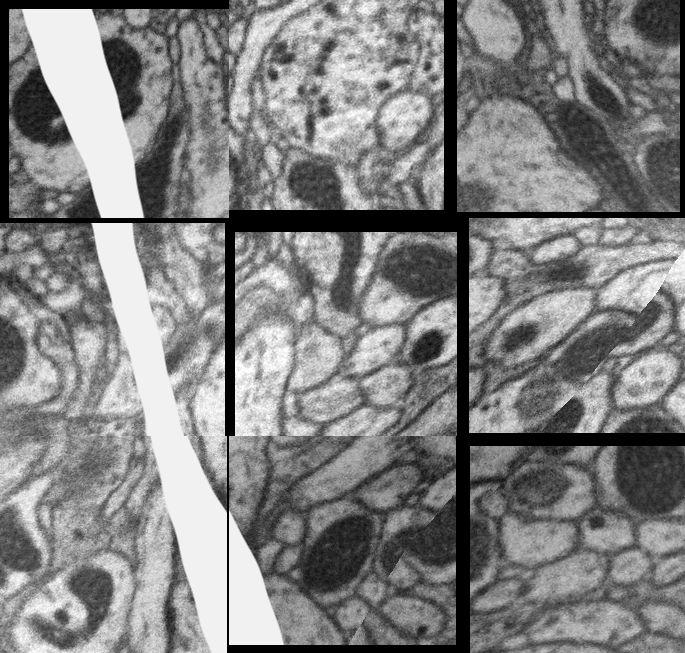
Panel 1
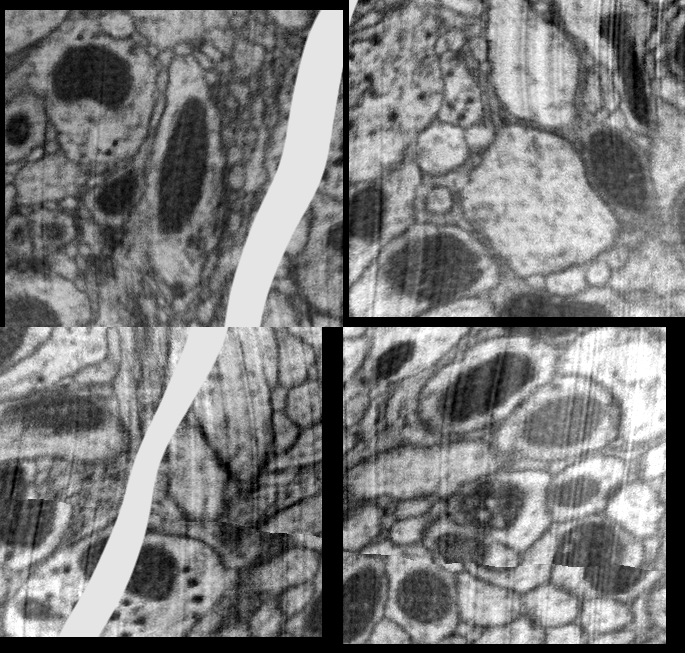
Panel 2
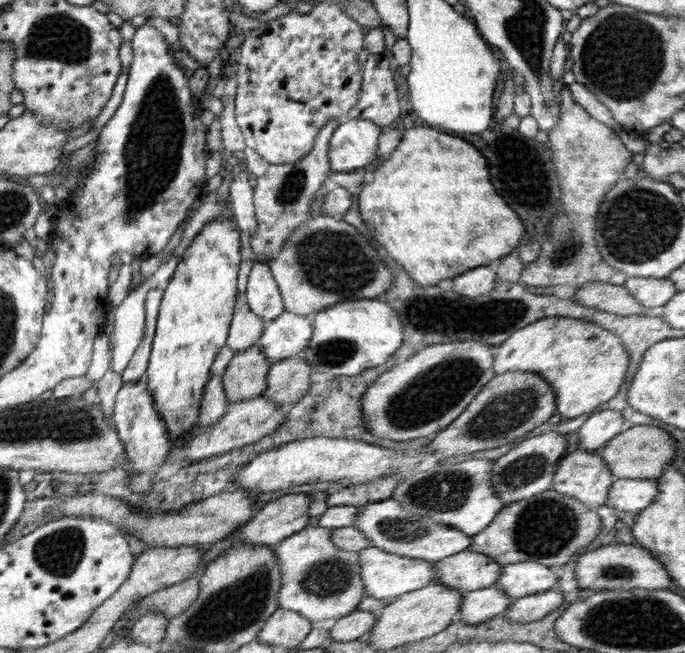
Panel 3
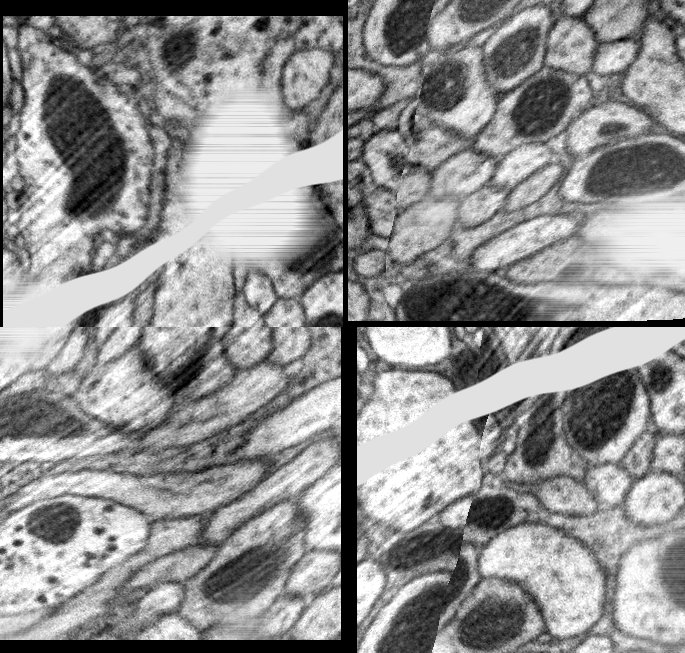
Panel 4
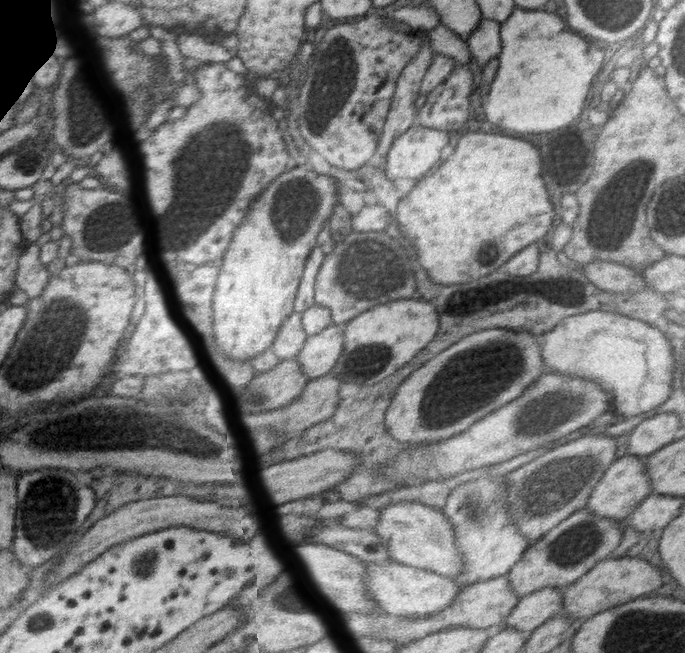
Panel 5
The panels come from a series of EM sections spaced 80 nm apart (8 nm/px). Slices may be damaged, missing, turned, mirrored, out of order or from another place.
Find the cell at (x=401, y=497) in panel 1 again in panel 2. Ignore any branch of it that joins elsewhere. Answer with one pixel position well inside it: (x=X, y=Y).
(x=364, y=526)

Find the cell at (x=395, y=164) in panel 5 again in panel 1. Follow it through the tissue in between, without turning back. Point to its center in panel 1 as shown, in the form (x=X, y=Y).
(x=402, y=120)

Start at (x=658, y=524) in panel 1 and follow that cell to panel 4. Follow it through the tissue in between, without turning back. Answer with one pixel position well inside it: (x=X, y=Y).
(x=521, y=163)

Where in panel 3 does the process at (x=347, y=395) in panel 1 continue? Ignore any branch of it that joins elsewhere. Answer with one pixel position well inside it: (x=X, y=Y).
(x=247, y=374)

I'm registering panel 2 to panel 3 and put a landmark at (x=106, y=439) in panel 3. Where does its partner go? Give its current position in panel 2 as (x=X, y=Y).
(x=125, y=434)

